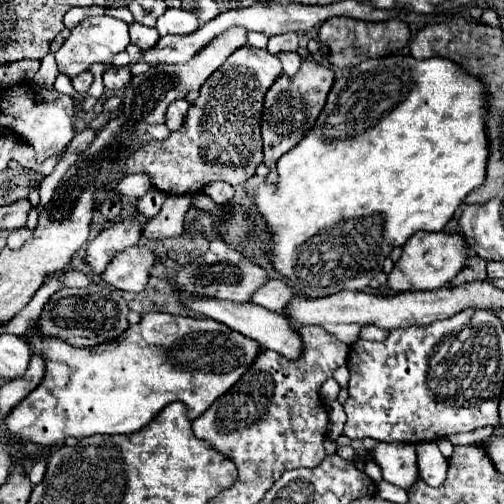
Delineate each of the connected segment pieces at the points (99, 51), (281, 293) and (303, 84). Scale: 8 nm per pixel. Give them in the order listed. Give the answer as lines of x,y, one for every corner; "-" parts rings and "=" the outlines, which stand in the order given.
110,15
88,17
72,29
72,35
54,53
58,71
72,79
80,73
84,73
92,63
110,63
114,59
114,55
118,55
120,51
124,51
128,47
128,43
130,43
130,35
128,35
128,25
124,21
114,19
=
270,279
262,289
258,289
254,293
254,297
250,299
256,305
262,305
270,311
282,311
284,305
294,297
294,289
282,281
282,279
=
304,59
298,73
294,77
288,77
286,73
282,73
276,83
266,91
264,95
264,109
262,109
262,145
264,145
264,165
270,169
270,173
266,175
266,181
276,183
278,181
278,171
276,171
276,163
278,159
294,149
304,137
306,133
314,127
326,97
332,89
334,83
334,71

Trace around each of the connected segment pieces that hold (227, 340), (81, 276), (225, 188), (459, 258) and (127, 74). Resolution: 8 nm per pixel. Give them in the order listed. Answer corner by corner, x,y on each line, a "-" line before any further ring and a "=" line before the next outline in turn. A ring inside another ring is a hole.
146,313
134,325
112,343
100,347
70,347
60,339
40,339
38,331
28,333
32,353
42,353
46,359
46,375
42,383
24,397
4,419
6,429
12,437
42,445
46,449
58,449
68,437
84,439
94,433
136,433
150,423
168,403
182,401
188,407
188,417
196,419
202,415
220,395
224,395
248,369
260,351
260,345
228,329
214,319
196,319
168,313
=
68,271
64,277
66,277
66,287
88,287
88,285
94,285
92,275
86,275
86,273
80,273
80,271
=
214,181
214,183
210,183
210,185
204,187
204,193
210,195
216,203
226,205
232,199
232,195
234,195
234,187
226,185
224,181
=
420,231
418,235
412,235
406,241
406,247
402,247
402,257
394,265
394,269
388,275
388,287
394,291
414,291
414,289
440,289
448,281
452,281
458,271
466,265
470,259
470,245
466,239
458,233
428,233
=
128,65
126,67
108,67
102,77
104,77
104,87
118,91
132,79
132,71

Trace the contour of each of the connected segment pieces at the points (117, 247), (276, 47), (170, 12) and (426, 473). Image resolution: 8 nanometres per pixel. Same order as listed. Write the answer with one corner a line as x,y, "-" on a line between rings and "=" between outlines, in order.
138,211
134,215
112,223
108,229
104,229
96,239
88,243
88,255
86,261
90,263
94,273
104,273
106,265
112,261
112,257
126,247
138,245
142,237
142,223
138,221
=
282,33
282,35
274,35
268,39
268,47
270,53
278,53
278,51
296,51
298,49
298,35
296,33
=
166,9
164,15
160,15
156,23
156,29
162,37
168,33
186,35
186,33
196,31
198,27
200,27
198,17
186,9
=
420,443
416,445
416,455
418,455
418,469
420,469
420,479
432,487
438,487
446,479
446,469
448,461
440,453
436,443

